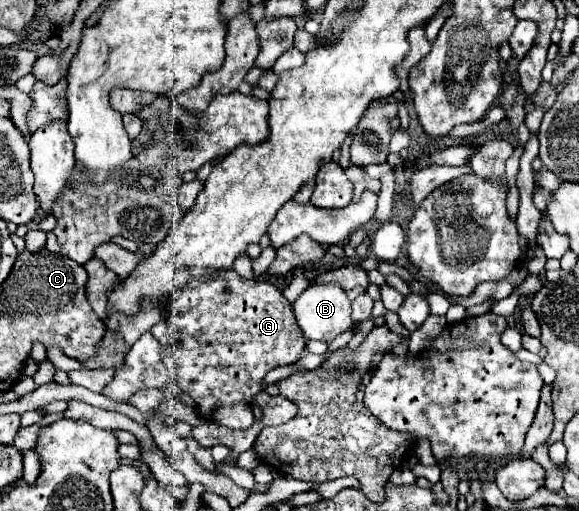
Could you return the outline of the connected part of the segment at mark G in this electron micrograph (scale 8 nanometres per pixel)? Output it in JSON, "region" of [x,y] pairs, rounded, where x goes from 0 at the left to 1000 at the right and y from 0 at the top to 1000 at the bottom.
{"region":[[[404,528],[370,532],[304,571],[294,587],[290,630],[307,755],[339,783],[339,802],[345,814],[352,814],[359,826],[377,826],[404,841],[435,834],[439,810],[432,798],[432,779],[449,767],[456,736],[470,720],[515,708],[528,677],[528,661],[504,614],[504,595],[487,579],[487,571],[463,552],[425,548]]]}

